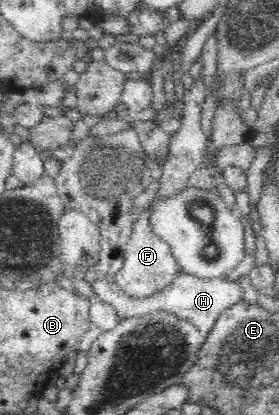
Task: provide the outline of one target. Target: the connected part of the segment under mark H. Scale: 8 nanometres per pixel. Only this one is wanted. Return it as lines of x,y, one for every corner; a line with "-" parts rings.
181,272
172,279
170,284
160,287
160,290
143,297
127,295
114,280
105,277
91,277
92,287
99,298
110,304
120,318
129,316
144,316
155,312
165,312
176,318
187,320
193,324
204,340
220,315
233,304
242,302
246,296
246,288
238,279
229,280
228,278
218,277
216,279
202,280
196,276

